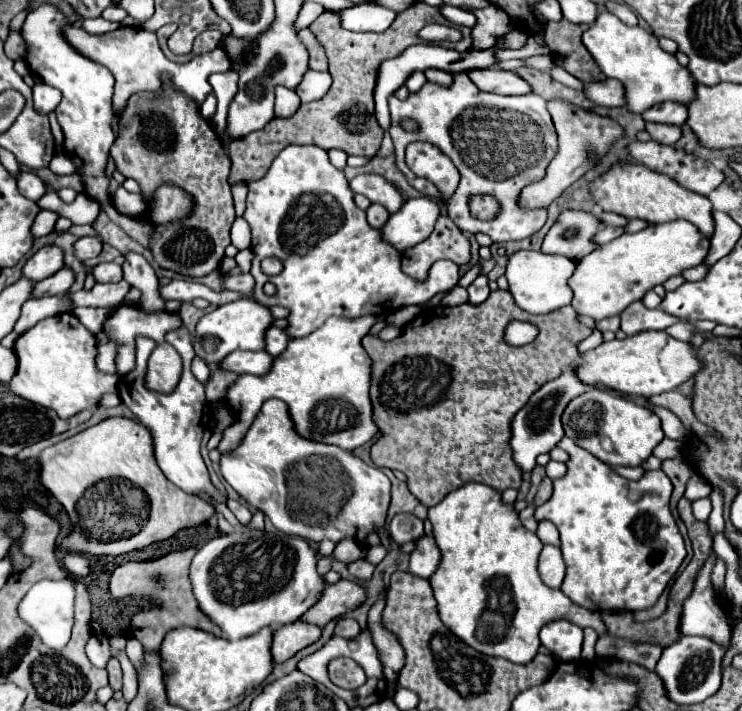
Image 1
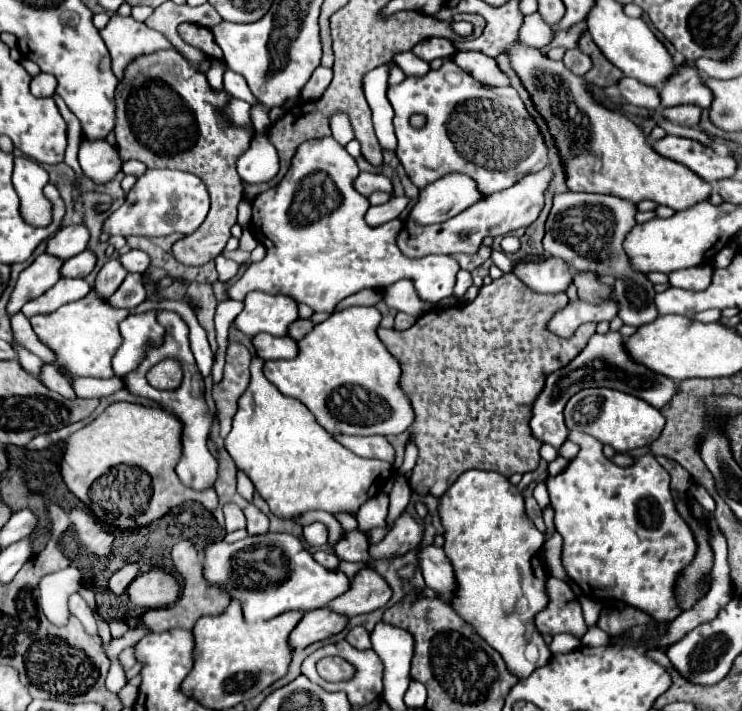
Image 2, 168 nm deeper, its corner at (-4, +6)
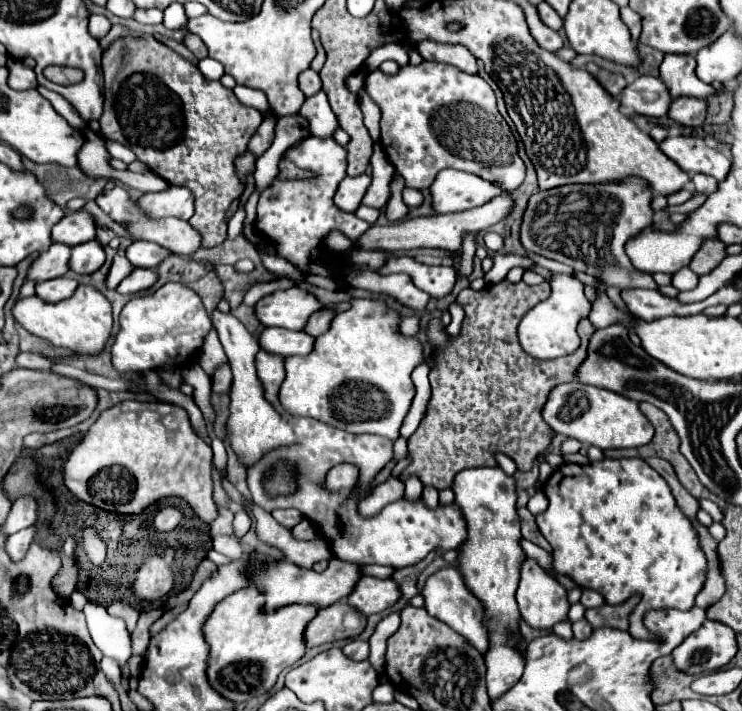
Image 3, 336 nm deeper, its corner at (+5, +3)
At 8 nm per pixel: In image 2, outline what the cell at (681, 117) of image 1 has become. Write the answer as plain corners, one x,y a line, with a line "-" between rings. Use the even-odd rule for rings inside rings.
678,66
678,74
674,74
666,82
666,86
660,90
660,98
662,98
662,108
672,108
678,104
694,104
698,108
708,108
712,100
710,90
702,84
702,78
694,66

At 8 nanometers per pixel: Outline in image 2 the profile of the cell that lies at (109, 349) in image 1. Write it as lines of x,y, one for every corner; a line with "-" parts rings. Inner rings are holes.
148,310
148,312
132,314
126,320
122,320
120,322
120,334
122,334
122,344
112,358
112,368
114,368
116,376
122,378
138,366
140,358
144,358
146,340
160,344
164,330
156,322
154,312

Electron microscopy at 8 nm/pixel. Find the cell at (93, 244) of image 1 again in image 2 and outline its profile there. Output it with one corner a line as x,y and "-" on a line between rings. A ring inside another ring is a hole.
146,170
142,178
134,184
126,202
110,214
102,226
102,234
108,236
166,236
172,232
192,234
206,218
210,208
210,198
204,182
190,172
180,170

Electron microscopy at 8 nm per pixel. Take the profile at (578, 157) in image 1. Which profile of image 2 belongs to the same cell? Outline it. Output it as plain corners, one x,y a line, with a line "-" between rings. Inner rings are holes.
546,166
536,174
526,174
512,188
482,198
474,206
462,210
442,224
418,226
414,222
406,222
398,234
398,246
408,258
424,258
430,254
476,254
486,236
500,236
516,228
530,226
544,208
544,192
552,178
552,168

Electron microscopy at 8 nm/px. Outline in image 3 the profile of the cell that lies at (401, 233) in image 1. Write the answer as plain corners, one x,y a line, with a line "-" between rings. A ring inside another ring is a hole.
443,169
431,185
433,207
437,213
457,213
481,207
501,193
503,189
499,185
459,169

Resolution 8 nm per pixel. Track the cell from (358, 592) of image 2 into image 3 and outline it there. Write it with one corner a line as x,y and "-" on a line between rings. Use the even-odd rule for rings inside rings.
365,575
359,579
355,591
349,595
349,603
363,615
373,615
393,607
399,597
399,585
393,579
377,579

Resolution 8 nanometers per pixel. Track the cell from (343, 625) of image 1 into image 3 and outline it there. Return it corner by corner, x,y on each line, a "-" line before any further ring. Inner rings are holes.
349,641
345,647
343,647
343,653
353,659
353,661
365,661
369,657
369,643
365,641

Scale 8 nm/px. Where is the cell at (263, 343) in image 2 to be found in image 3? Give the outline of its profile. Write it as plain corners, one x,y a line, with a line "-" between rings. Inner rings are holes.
267,327
259,337
259,345
263,349
283,357
309,355
313,351
313,341
315,337
305,331
287,331
281,327

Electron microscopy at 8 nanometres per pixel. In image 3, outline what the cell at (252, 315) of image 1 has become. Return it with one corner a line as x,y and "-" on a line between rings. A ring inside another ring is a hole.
301,287
275,291
257,303
257,319
267,327
285,327
303,331
305,321
319,311
323,303

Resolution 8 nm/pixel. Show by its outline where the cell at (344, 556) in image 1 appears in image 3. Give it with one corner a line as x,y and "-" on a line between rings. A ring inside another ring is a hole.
277,509
277,511
273,511
273,517
285,529
293,529
295,527
295,517
303,517
303,515
297,509

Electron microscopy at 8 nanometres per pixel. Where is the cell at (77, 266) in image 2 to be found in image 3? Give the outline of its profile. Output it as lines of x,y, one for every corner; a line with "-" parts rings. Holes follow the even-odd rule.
93,239
89,243
81,243
81,245
73,247
69,267
77,273
89,275
89,273
97,271
103,263
105,263
105,249
97,239

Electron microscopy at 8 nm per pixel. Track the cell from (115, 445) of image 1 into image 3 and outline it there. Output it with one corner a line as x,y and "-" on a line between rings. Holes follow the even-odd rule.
121,401
115,407
103,411
97,423
91,425
83,441
69,455
63,477
65,477
65,485
73,495
105,511
133,515
133,513
141,513
145,507
153,505
163,497
179,495
193,507
193,511
205,523
211,523
219,515
213,499
211,469
213,469
213,451
201,437
195,435
195,431
191,433
189,415
183,407
173,403
161,403
161,401
151,401
151,403

